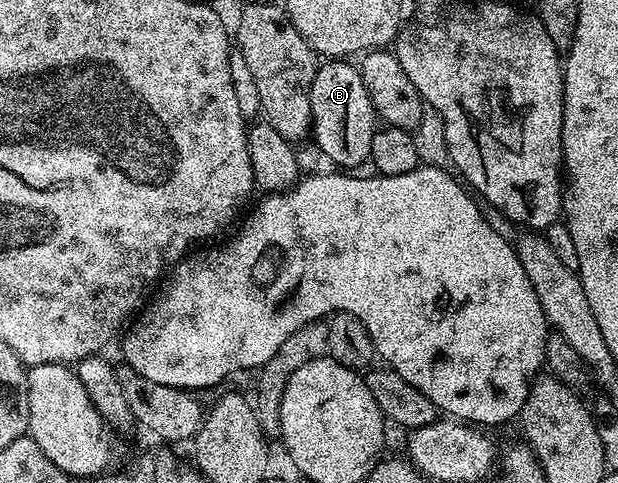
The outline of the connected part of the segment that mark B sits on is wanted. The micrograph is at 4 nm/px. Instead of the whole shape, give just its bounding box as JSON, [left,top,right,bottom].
[311,59,377,170]

